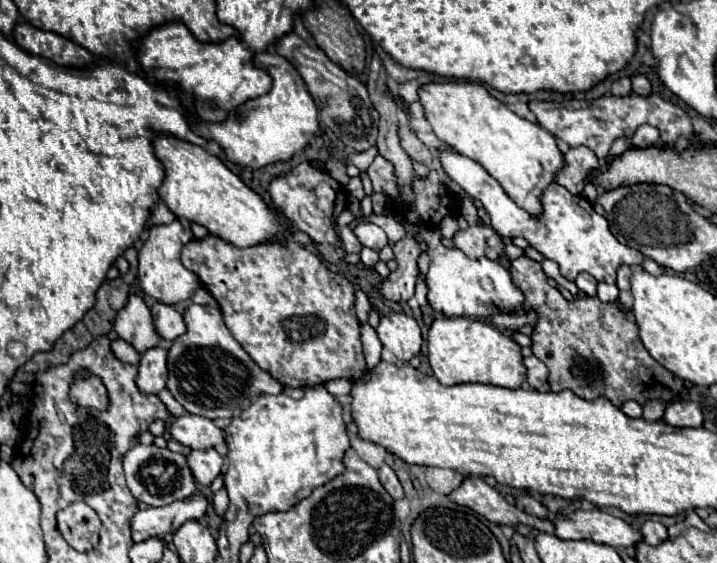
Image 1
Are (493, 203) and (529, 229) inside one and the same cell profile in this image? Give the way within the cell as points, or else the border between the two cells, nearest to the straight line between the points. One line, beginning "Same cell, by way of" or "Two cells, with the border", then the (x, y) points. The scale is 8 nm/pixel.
Same cell, by way of (497, 211), (521, 227)

